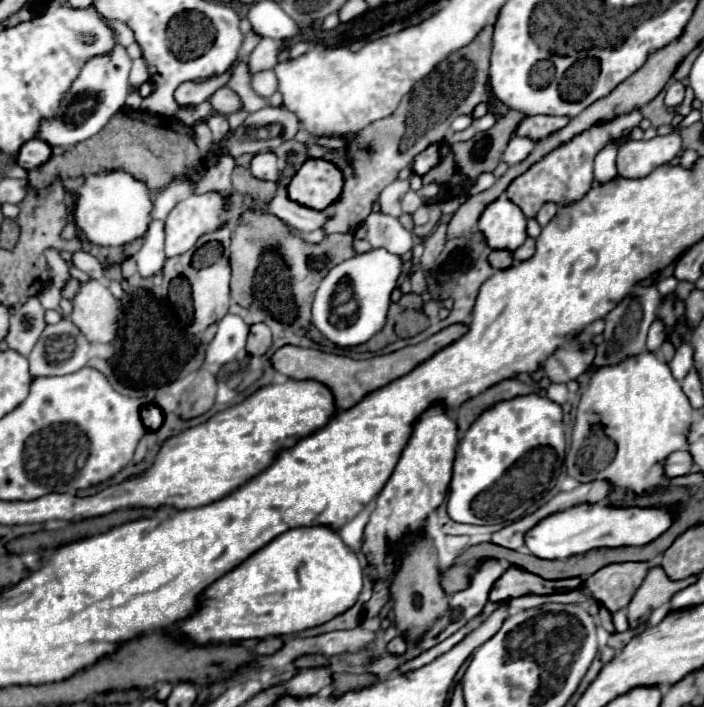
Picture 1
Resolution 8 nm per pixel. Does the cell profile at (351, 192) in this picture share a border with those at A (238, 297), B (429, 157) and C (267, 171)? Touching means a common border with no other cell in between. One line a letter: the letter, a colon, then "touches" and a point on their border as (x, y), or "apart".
A: touches (339, 232)
B: touches (424, 150)
C: apart

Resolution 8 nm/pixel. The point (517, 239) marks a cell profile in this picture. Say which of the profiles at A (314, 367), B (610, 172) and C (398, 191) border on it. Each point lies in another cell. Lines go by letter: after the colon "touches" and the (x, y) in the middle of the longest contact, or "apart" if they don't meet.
A: apart
B: apart
C: apart

